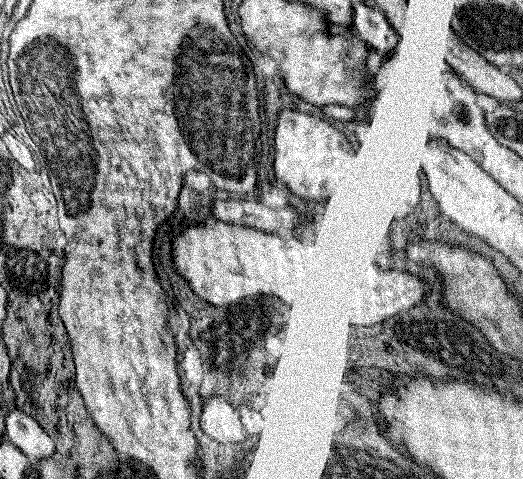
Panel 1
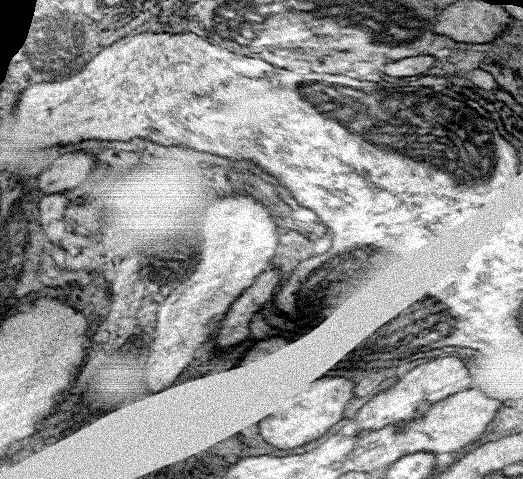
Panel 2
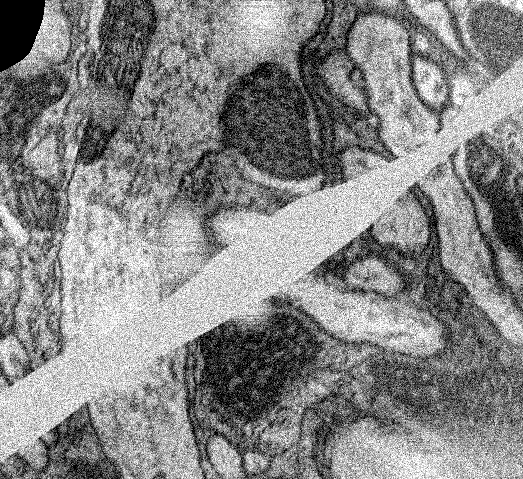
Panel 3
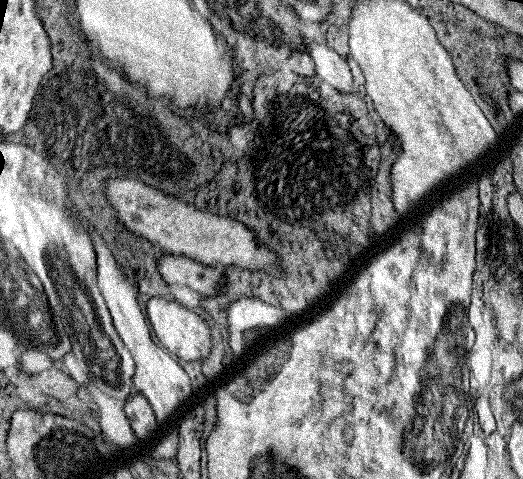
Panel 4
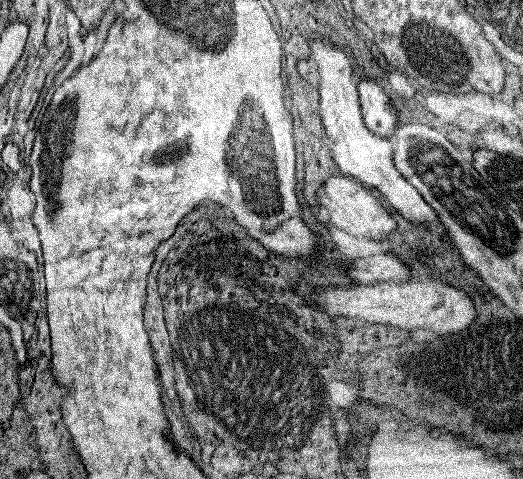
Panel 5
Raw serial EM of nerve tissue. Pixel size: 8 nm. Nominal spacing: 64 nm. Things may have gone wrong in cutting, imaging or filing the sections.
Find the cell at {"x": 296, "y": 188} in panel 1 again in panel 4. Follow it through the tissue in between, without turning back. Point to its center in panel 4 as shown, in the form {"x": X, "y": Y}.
{"x": 180, "y": 330}

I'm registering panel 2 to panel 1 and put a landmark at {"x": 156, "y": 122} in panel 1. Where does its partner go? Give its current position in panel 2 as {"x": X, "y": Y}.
{"x": 389, "y": 225}

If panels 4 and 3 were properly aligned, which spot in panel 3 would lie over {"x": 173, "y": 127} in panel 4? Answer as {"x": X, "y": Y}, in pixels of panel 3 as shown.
{"x": 406, "y": 416}

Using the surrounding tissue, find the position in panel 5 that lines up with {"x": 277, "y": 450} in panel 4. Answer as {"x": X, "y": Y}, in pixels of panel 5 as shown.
{"x": 206, "y": 42}

